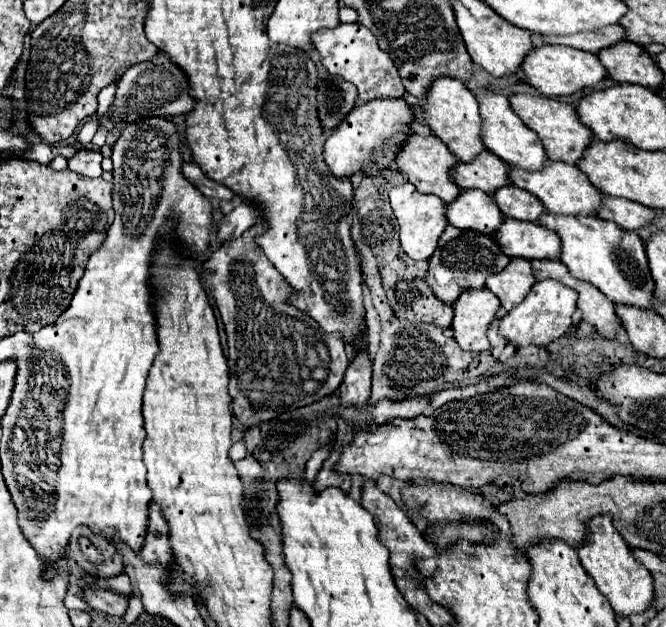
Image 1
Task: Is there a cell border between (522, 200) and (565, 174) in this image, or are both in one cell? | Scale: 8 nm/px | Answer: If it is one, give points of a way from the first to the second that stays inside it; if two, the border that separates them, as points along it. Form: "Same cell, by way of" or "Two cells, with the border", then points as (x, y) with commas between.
Two cells, with the border (510, 184), (528, 191), (528, 193), (533, 195), (533, 198), (538, 198), (540, 203), (544, 205), (545, 210)

